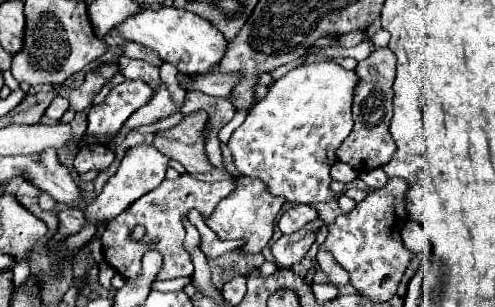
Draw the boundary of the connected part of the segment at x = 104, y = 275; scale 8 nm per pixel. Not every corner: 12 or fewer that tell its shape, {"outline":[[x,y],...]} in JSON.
{"outline":[[105,260],[98,264],[99,283],[108,290],[116,289],[111,279],[116,270]]}

